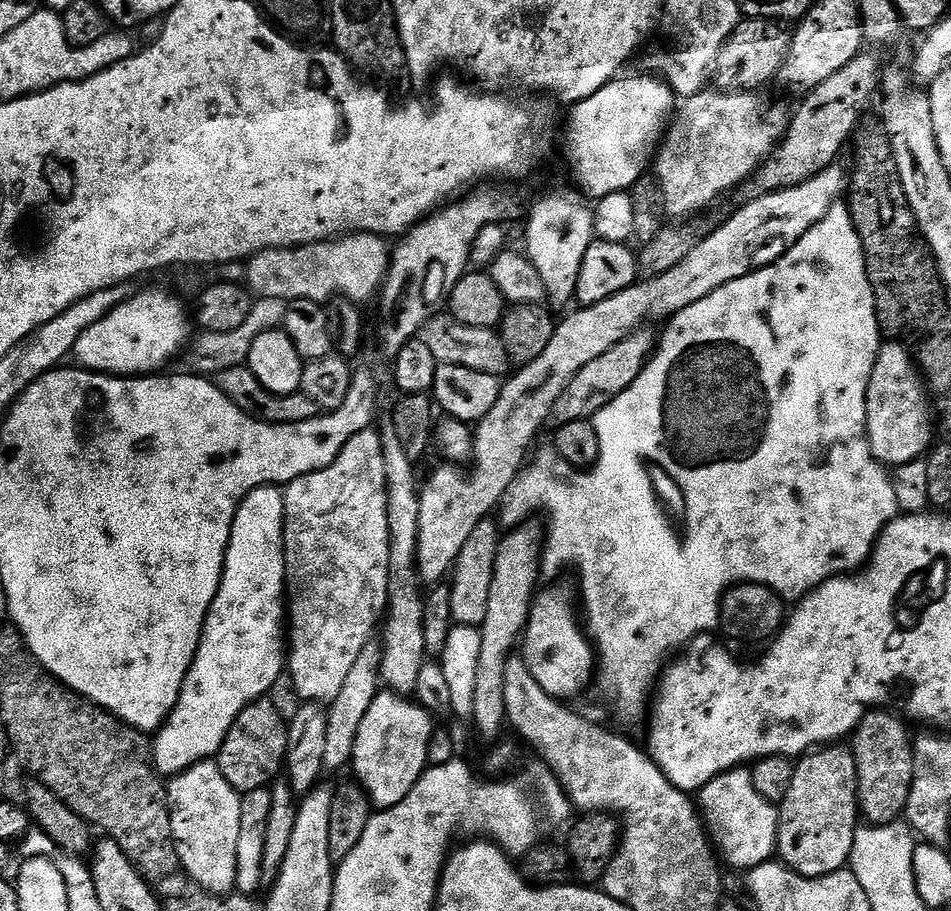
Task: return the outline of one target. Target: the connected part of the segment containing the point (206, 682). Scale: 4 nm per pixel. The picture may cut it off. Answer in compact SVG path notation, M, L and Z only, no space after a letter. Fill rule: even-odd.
M265 486L255 488L253 492L241 502L240 508L236 511L236 518L232 523L232 537L226 545L226 553L224 556L224 576L220 579L220 589L216 595L216 603L212 604L208 611L208 621L204 624L204 634L200 639L200 649L196 652L196 661L191 664L190 678L186 686L193 685L192 693L187 690L181 695L178 705L178 715L173 714L168 717L163 725L162 741L155 741L153 749L154 766L164 778L175 778L180 773L185 772L194 764L199 764L202 760L215 757L219 753L220 748L224 745L226 734L230 730L230 726L238 718L238 714L248 704L253 704L255 700L267 697L268 692L276 684L276 679L286 672L286 588L284 592L284 583L290 580L290 560L284 557L284 536L286 540L286 509L284 507L284 492L276 486Z

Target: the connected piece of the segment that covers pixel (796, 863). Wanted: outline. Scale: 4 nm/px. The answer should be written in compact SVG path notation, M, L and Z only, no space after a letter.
M836 742L831 746L820 746L799 757L794 770L794 782L779 805L780 834L778 856L788 867L796 869L804 876L831 876L839 872L852 859L854 838L858 835L858 770L851 747Z

